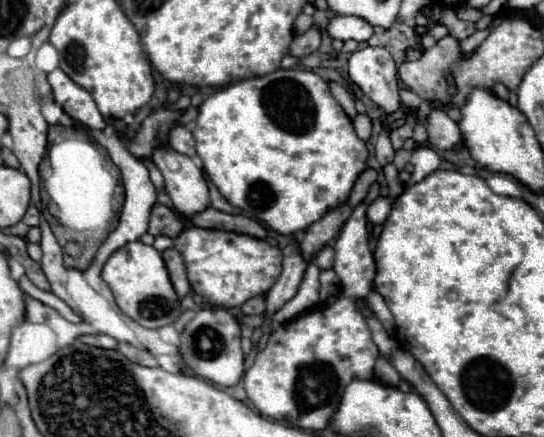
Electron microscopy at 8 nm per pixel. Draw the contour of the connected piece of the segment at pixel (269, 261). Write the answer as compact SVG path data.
M203 228L183 230L175 240L175 248L185 258L187 276L193 290L207 302L227 308L239 308L249 298L267 294L269 288L279 278L283 262L283 254L275 246L245 234L223 230L203 230Z

